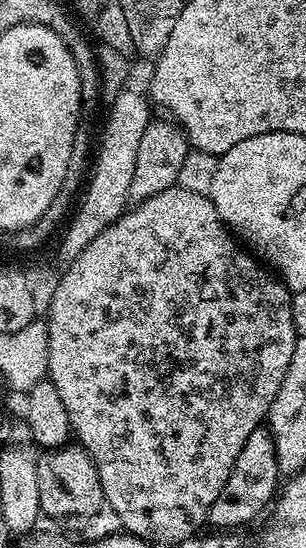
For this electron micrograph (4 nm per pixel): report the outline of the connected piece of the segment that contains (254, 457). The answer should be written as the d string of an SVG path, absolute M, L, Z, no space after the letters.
M257 428L249 439L245 439L245 447L241 447L241 455L237 455L237 463L233 463L233 471L229 471L229 479L221 495L217 495L217 503L209 507L207 521L219 528L216 530L235 531L238 525L247 525L259 516L262 518L274 502L280 485L281 474L277 467L277 447L273 435L270 428Z

